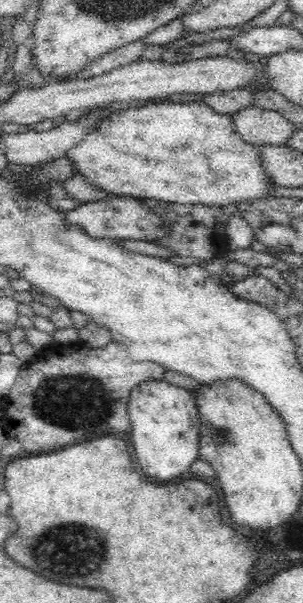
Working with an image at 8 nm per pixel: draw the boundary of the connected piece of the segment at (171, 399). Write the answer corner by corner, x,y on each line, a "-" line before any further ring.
165,380
144,381
131,390
130,395
127,411
133,429
129,437
143,473
157,481
177,479
200,458
200,415
194,395

